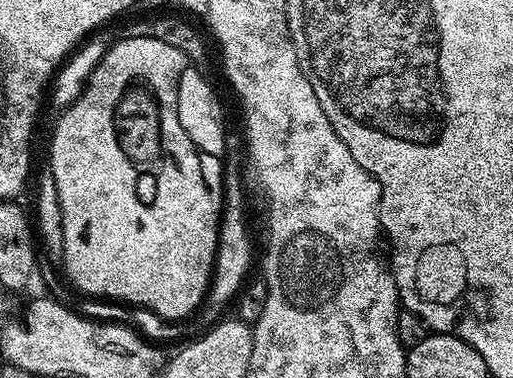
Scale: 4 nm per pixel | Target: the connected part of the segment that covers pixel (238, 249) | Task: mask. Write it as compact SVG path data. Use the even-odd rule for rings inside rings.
M227 130L224 134L224 152L222 189L222 214L220 234L217 236L216 258L213 263L213 274L210 277L209 289L205 294L196 320L202 328L210 327L218 323L227 304L236 299L244 287L252 264L255 264L255 252L253 256L253 240L247 224L247 210L245 208L245 190L243 188L243 162L245 163L245 139L240 132Z

